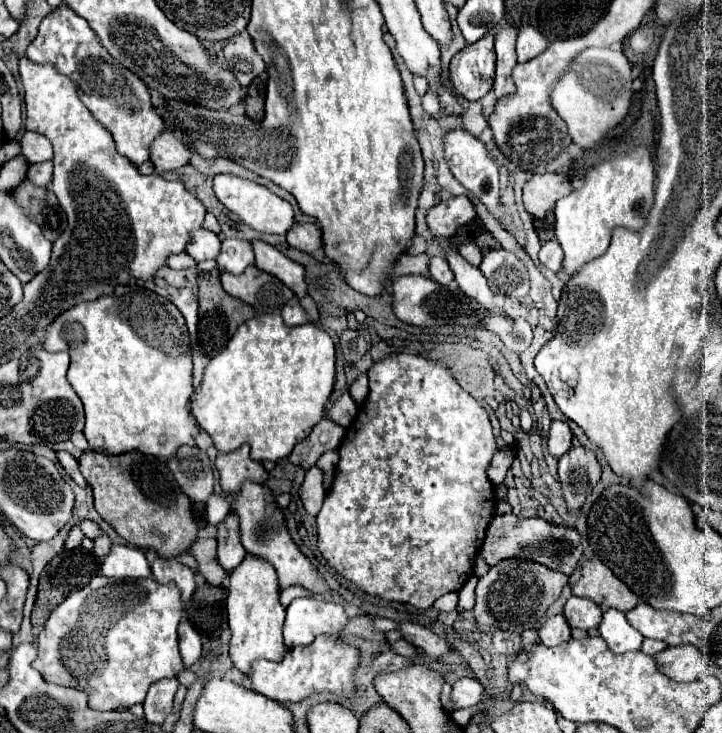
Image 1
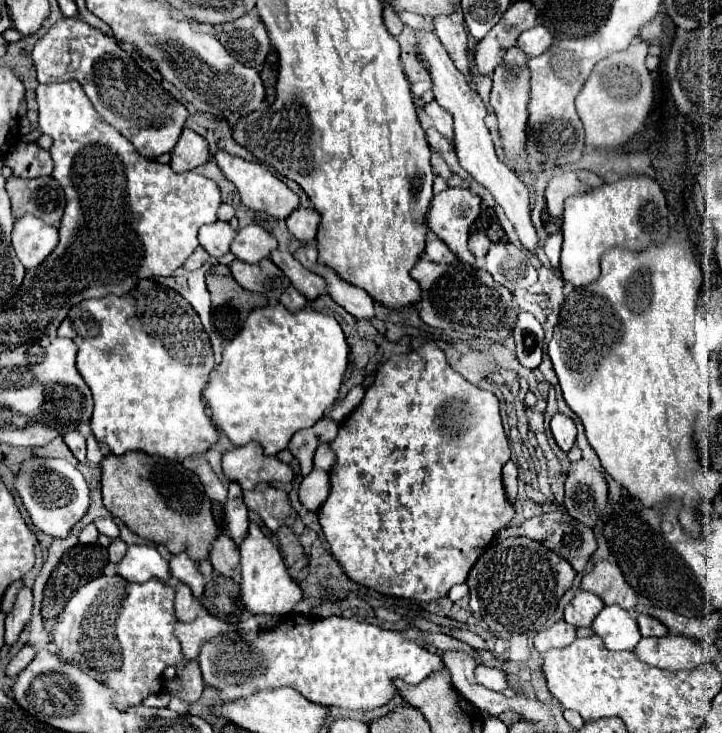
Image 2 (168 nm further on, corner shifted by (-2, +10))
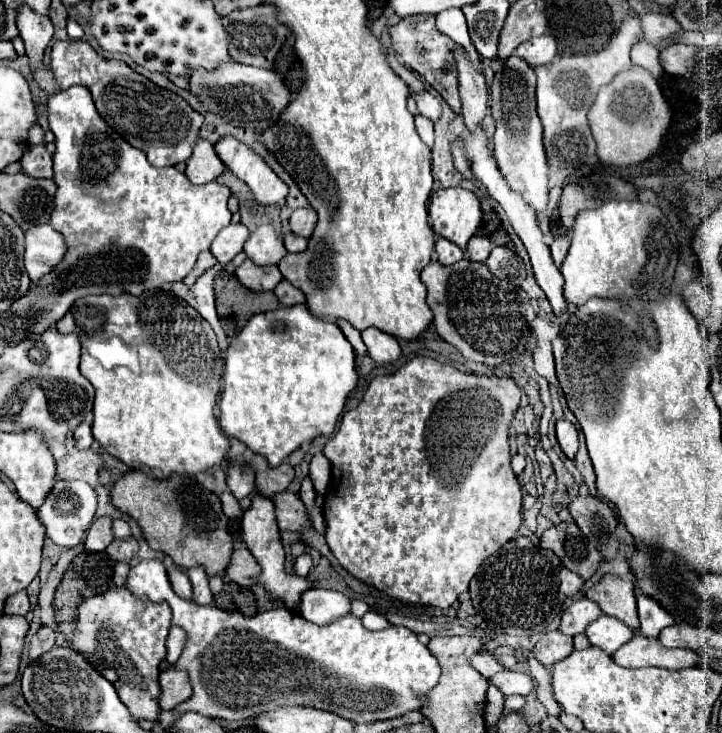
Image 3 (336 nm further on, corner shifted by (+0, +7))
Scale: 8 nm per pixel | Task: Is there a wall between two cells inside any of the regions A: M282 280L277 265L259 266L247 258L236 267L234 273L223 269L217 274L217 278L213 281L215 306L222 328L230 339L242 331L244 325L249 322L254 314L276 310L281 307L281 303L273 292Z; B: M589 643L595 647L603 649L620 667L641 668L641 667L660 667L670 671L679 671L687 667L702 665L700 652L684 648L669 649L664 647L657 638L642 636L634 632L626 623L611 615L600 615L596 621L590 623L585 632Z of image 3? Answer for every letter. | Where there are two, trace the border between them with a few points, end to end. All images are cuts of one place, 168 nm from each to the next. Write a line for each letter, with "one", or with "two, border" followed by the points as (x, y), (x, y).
A: two, border (232, 274), (249, 289), (257, 291), (270, 290), (272, 292)
B: two, border (635, 632), (627, 642), (611, 654)

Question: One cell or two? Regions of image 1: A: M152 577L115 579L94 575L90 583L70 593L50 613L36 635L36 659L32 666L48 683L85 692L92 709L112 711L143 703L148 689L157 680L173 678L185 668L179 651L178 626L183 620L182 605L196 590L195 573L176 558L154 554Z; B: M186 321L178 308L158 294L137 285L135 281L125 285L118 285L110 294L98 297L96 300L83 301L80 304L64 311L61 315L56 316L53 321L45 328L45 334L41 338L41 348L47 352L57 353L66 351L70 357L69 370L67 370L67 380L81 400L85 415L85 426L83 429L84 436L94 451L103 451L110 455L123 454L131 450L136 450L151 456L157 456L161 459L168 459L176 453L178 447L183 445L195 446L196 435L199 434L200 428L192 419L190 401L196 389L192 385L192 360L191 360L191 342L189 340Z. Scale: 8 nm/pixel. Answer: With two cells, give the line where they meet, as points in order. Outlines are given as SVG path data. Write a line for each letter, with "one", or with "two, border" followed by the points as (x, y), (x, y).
A: two, border (152, 578), (162, 583), (172, 581), (177, 587), (183, 603)
B: one

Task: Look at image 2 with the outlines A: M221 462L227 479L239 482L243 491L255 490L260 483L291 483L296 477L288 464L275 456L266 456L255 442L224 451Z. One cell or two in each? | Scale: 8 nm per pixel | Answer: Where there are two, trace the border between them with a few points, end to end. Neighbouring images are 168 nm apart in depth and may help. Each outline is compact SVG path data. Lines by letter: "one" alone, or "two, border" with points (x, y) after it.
A: one

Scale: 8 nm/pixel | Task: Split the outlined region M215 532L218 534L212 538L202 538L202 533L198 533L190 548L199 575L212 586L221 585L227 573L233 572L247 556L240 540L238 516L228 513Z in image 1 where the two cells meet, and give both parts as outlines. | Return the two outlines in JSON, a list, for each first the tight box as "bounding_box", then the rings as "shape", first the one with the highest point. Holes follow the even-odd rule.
[{"bounding_box":[215,513,247,572],"shape":[[[228,513],[215,529],[217,539],[217,560],[223,571],[233,572],[247,556],[240,540],[239,518]]]},{"bounding_box":[190,533,227,586],"shape":[[[198,533],[191,545],[190,552],[197,562],[199,575],[212,586],[221,585],[227,572],[223,571],[218,564],[216,536],[202,538],[202,533]]]}]

